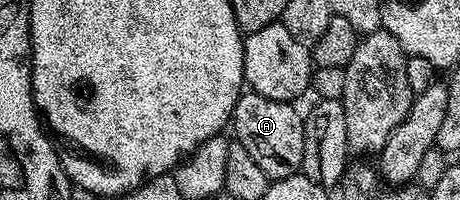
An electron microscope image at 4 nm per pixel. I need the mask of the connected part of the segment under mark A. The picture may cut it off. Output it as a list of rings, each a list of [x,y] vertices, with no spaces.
[[[250,90],[244,91],[235,104],[234,139],[241,146],[245,146],[245,150],[249,150],[249,155],[257,161],[257,166],[261,166],[261,170],[265,170],[265,174],[271,180],[294,176],[303,167],[305,116],[302,111],[299,113],[295,107],[294,103],[265,98]]]

